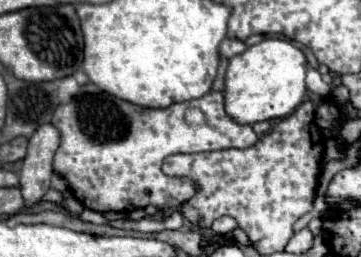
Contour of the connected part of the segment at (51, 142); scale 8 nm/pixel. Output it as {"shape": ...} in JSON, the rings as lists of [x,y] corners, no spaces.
{"shape":[[[42,124],[28,142],[28,154],[22,160],[20,186],[26,206],[38,204],[50,188],[52,160],[60,146],[60,132],[52,124]]]}

